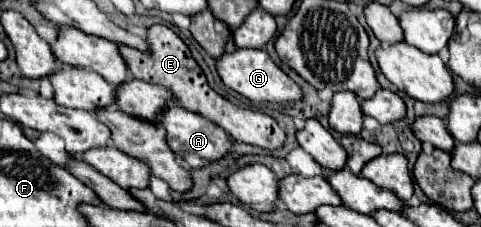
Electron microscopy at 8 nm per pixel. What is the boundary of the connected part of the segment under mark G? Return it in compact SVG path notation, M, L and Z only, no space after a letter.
M237 49L233 53L223 53L217 59L217 73L221 81L247 97L249 101L265 101L265 103L289 103L289 101L299 101L301 99L301 89L295 81L291 81L267 55L263 49Z

